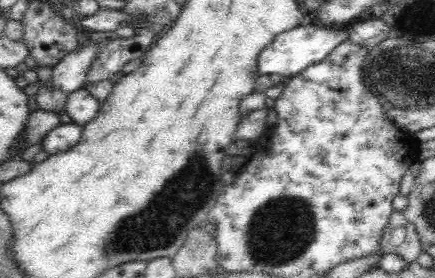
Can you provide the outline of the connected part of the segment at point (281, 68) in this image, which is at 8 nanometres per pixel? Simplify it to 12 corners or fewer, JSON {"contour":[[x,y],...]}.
{"contour":[[306,21],[276,34],[257,55],[257,75],[284,80],[322,61],[347,26]]}

